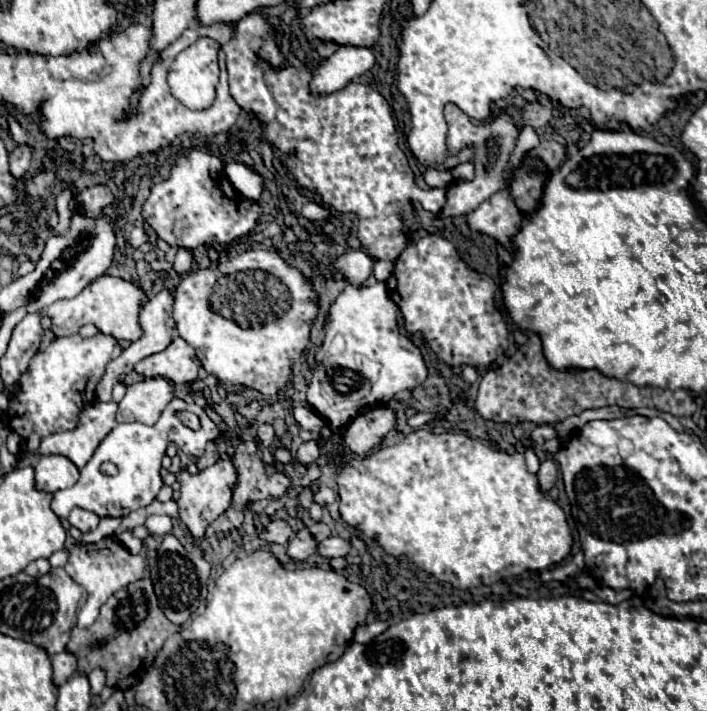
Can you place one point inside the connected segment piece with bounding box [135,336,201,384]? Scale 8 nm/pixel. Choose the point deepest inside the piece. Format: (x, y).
(179, 363)

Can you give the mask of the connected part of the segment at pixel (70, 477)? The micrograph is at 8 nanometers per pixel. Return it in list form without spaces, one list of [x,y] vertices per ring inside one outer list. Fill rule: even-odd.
[[[61,454],[41,456],[35,466],[35,482],[39,490],[57,492],[73,486],[79,480],[79,468]]]

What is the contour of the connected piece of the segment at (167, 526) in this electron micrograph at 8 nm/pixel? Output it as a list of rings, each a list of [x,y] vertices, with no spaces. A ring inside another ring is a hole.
[[[147,516],[147,522],[145,522],[147,530],[153,534],[153,536],[165,536],[171,532],[171,518],[169,516]]]

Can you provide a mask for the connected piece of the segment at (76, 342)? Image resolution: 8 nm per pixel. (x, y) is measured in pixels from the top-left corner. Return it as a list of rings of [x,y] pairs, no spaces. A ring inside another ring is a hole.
[[[101,332],[93,338],[81,338],[79,334],[55,338],[43,352],[37,352],[19,378],[19,388],[11,396],[7,408],[9,426],[21,436],[21,450],[35,452],[41,438],[75,430],[79,426],[81,412],[95,402],[95,388],[103,378],[107,364],[119,358],[121,352],[123,348],[119,342]]]

